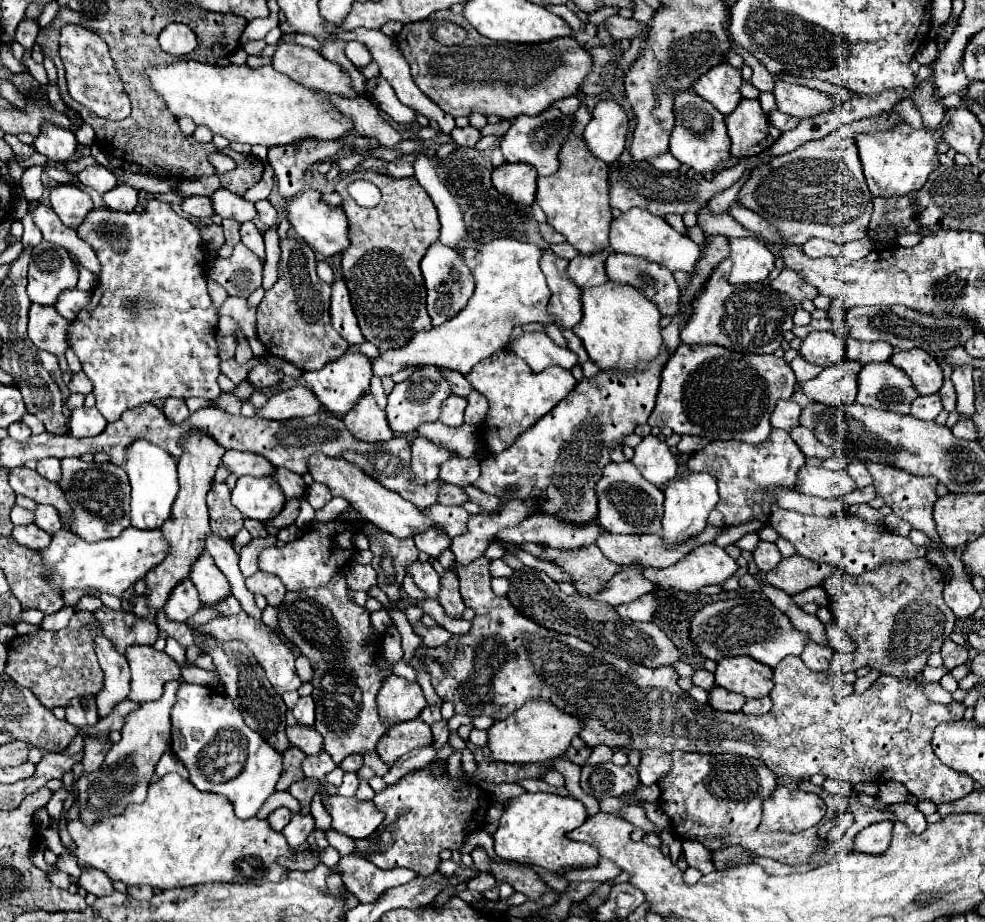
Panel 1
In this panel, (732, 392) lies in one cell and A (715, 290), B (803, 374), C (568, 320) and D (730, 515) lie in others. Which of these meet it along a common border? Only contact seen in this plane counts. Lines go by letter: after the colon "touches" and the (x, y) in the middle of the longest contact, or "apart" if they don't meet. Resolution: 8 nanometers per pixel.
A: touches (728, 348)
B: touches (793, 372)
C: apart
D: touches (744, 440)

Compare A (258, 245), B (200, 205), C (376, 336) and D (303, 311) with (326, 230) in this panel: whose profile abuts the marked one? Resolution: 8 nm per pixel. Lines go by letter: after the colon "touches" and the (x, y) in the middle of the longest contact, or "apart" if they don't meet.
A: apart
B: apart
C: touches (348, 229)
D: touches (306, 243)

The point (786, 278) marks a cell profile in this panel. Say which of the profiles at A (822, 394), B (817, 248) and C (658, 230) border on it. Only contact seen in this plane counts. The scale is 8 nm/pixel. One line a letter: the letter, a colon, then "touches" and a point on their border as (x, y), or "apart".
A: apart
B: apart
C: apart

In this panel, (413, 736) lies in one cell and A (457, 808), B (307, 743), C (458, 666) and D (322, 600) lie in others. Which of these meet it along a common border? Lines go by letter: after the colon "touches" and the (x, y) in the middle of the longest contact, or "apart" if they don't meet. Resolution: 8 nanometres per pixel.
A: apart
B: apart
C: apart
D: touches (379, 740)

